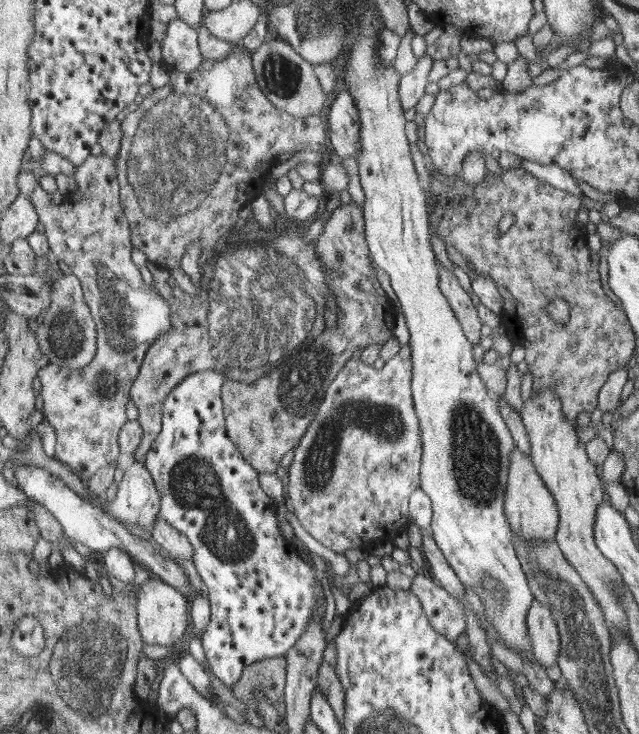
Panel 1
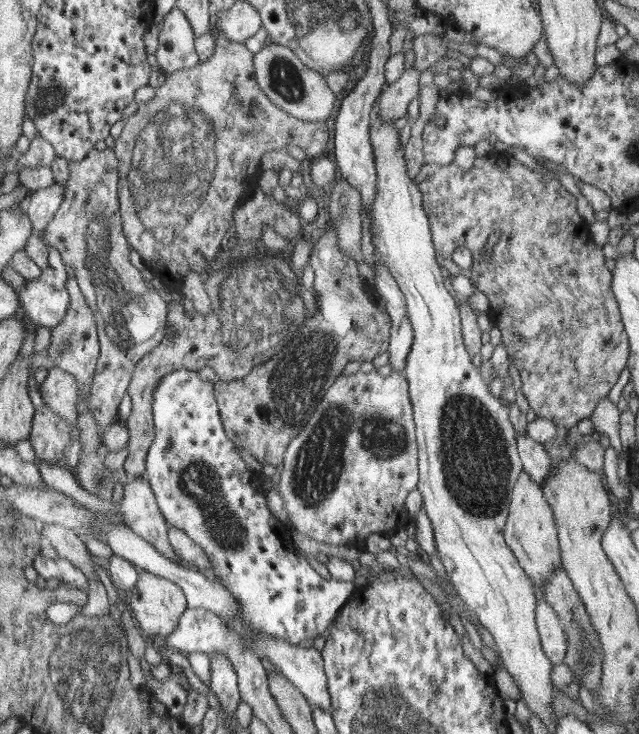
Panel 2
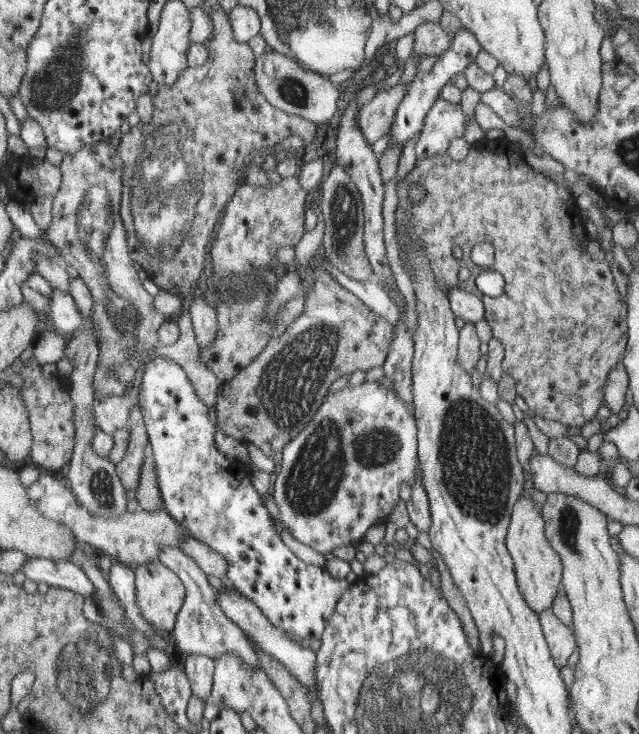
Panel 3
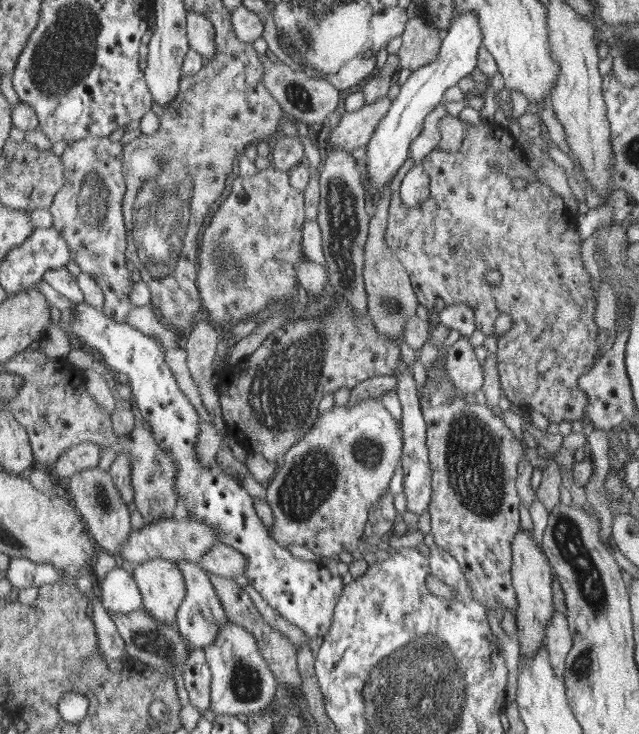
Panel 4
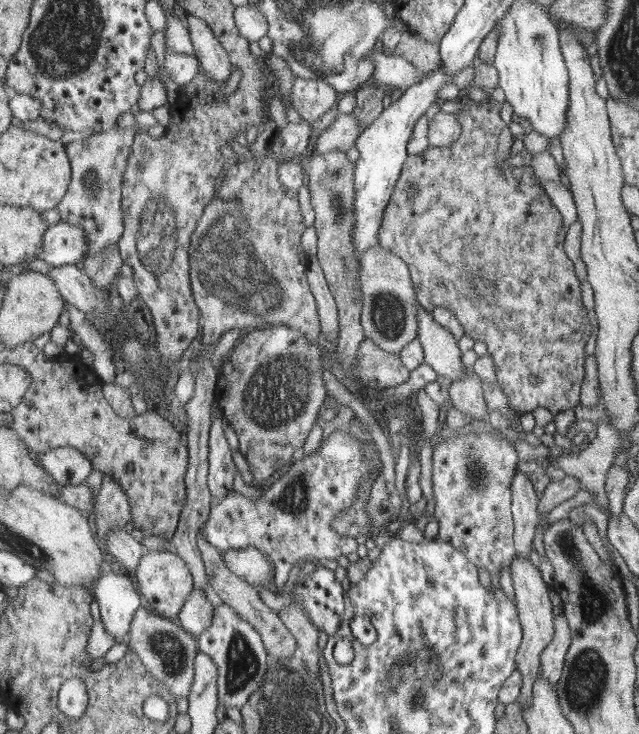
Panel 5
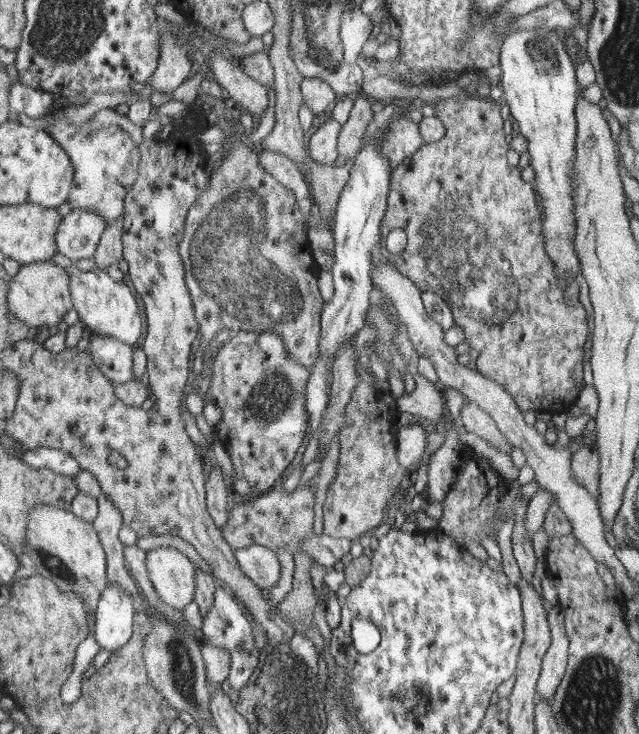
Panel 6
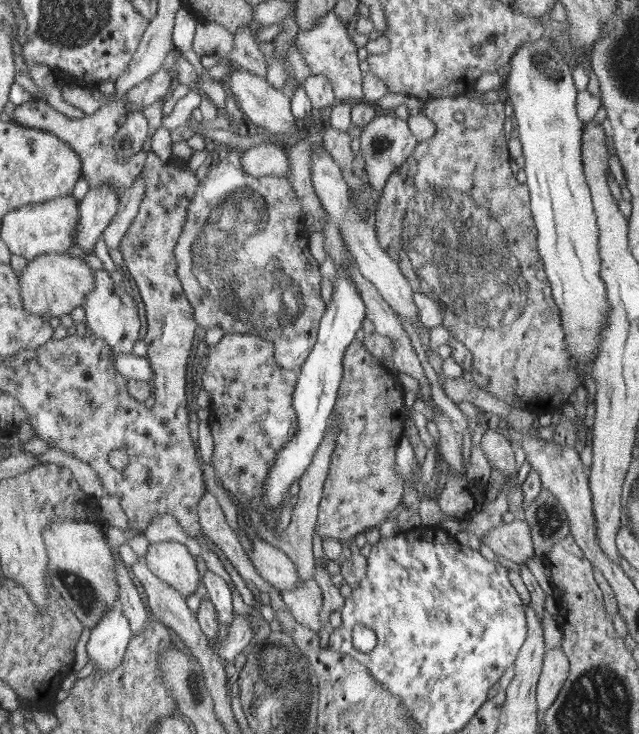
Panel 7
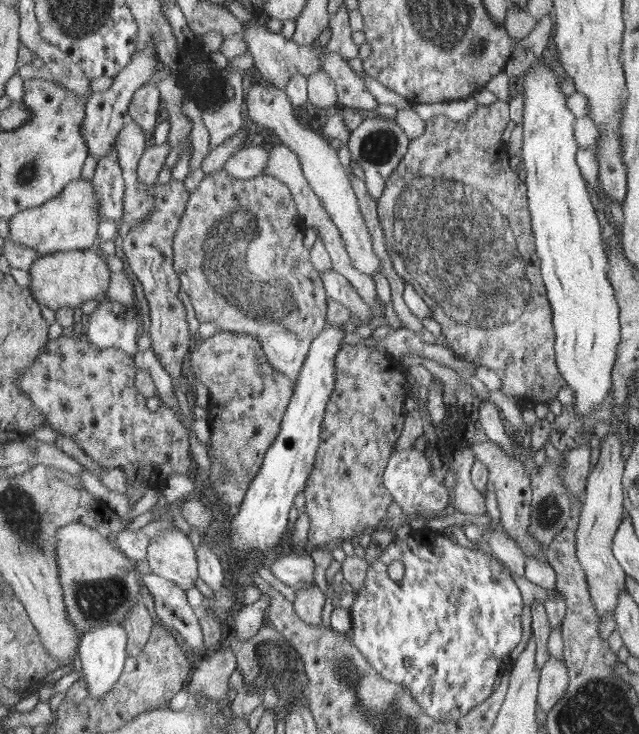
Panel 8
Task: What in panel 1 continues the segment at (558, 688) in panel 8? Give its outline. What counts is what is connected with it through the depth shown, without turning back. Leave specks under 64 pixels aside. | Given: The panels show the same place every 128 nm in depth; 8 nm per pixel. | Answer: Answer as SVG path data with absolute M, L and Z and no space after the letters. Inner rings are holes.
M533 601L526 614L527 636L535 662L543 668L557 662L561 637L557 622L546 605Z

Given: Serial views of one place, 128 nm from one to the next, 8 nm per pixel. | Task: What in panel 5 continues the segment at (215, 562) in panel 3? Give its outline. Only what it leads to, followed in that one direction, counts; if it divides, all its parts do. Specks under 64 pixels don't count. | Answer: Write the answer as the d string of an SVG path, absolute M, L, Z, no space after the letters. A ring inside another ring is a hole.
M255 547L225 549L224 551L220 551L220 556L226 567L229 569L229 572L236 574L247 583L255 586L267 586L270 589L271 586L273 586L273 576L270 576L270 572L273 571L273 565L271 565L269 557L259 549L256 549Z

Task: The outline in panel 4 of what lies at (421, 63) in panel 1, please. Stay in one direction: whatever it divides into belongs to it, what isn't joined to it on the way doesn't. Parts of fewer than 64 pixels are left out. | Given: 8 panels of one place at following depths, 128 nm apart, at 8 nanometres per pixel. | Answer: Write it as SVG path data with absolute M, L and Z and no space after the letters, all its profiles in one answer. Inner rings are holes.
M385 95L371 104L364 104L353 112L345 111L337 125L329 133L331 150L351 151L359 146L366 146L377 123L388 111L389 105L390 100Z

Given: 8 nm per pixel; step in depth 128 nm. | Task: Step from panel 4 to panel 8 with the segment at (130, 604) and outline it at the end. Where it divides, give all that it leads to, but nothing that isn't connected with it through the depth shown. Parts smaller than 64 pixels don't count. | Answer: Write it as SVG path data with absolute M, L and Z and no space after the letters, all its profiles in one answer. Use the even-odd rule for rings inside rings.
M109 623L105 626L85 631L81 634L78 645L78 656L81 664L81 680L87 686L87 692L93 700L101 700L120 678L124 658L126 657L127 635L119 623Z

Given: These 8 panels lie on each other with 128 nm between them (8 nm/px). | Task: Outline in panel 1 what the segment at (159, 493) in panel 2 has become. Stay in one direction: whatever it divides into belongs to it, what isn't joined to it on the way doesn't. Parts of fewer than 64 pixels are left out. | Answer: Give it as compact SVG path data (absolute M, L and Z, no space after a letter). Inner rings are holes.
M193 372L170 392L163 404L162 428L150 444L142 463L159 495L158 517L175 527L189 541L192 562L203 582L210 606L209 622L200 645L215 676L230 691L250 664L283 656L301 638L317 607L325 606L316 572L301 560L297 550L277 530L275 504L259 490L257 472L225 434L219 388L224 374Z

